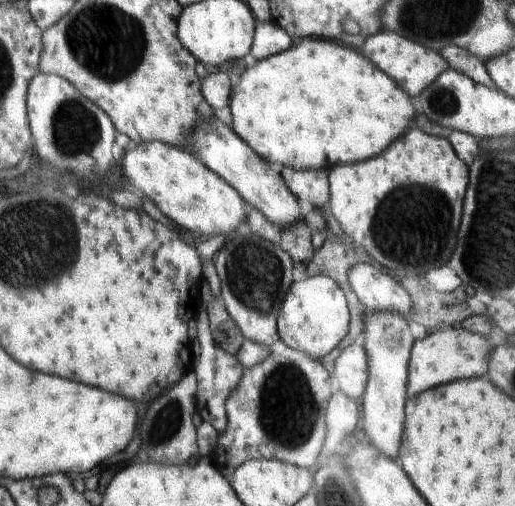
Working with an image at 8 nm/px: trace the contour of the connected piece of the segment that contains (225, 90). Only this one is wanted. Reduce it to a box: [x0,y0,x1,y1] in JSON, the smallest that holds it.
[204,69,233,127]

